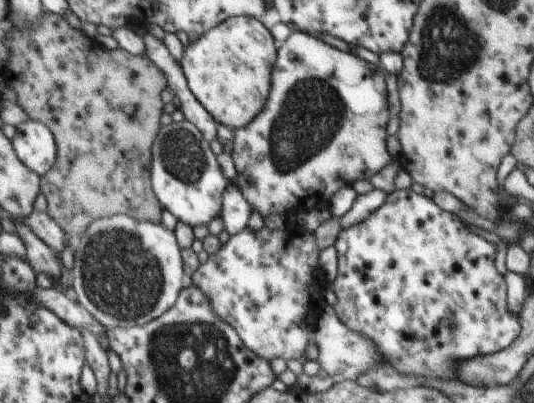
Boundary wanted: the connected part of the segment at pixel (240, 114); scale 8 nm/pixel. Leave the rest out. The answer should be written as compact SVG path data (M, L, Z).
M231 17L215 28L204 32L191 46L185 48L180 66L183 70L189 90L201 105L211 114L216 123L225 125L230 130L246 128L249 122L262 111L269 90L271 90L271 70L277 60L274 36L255 17Z

